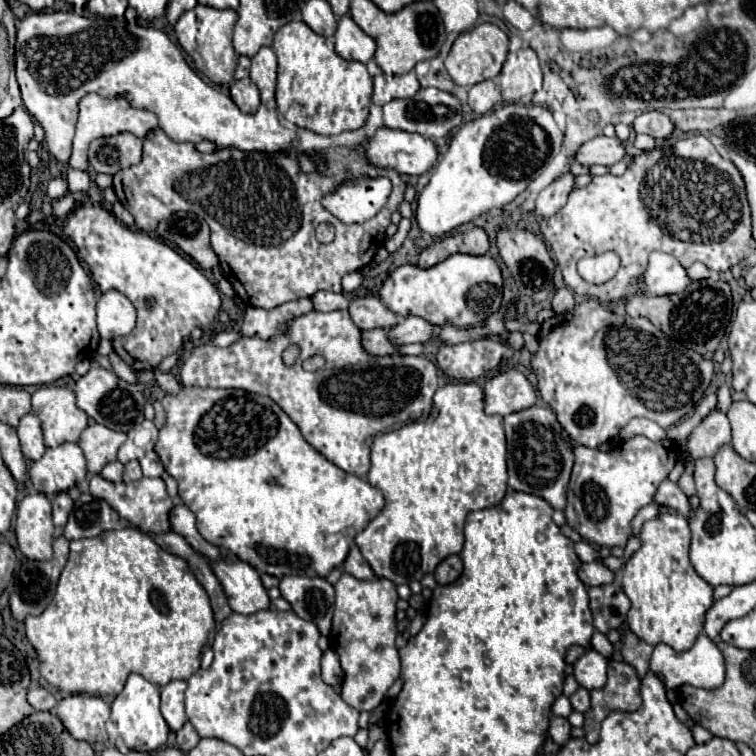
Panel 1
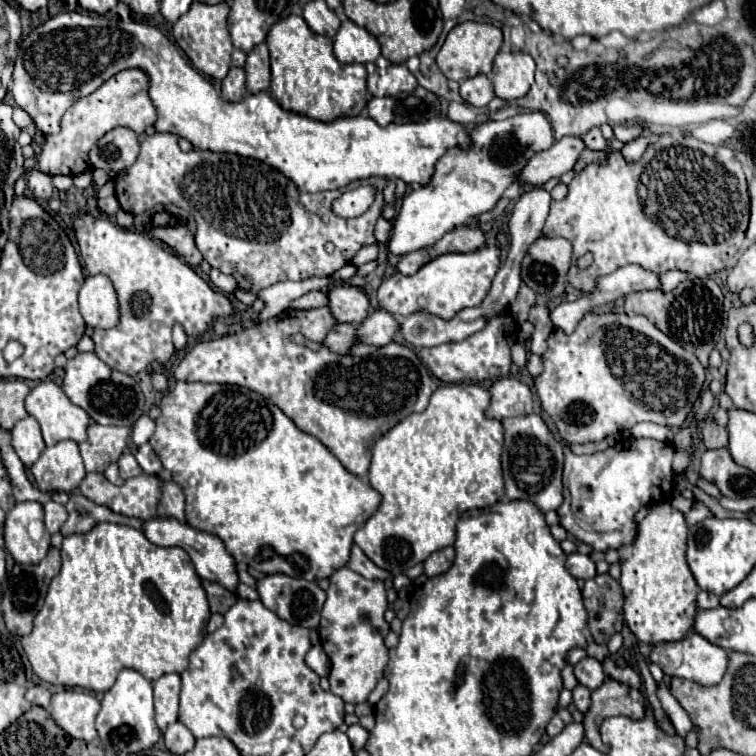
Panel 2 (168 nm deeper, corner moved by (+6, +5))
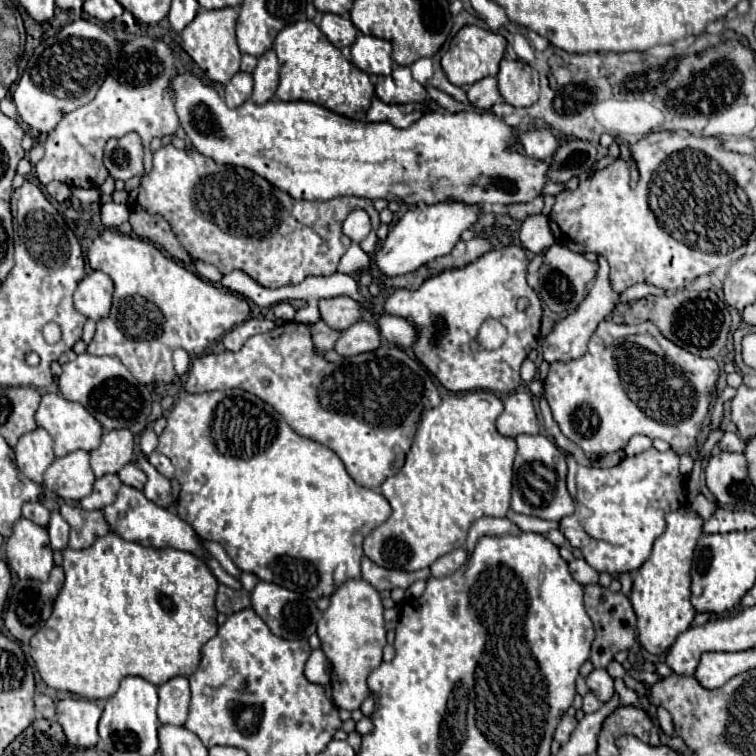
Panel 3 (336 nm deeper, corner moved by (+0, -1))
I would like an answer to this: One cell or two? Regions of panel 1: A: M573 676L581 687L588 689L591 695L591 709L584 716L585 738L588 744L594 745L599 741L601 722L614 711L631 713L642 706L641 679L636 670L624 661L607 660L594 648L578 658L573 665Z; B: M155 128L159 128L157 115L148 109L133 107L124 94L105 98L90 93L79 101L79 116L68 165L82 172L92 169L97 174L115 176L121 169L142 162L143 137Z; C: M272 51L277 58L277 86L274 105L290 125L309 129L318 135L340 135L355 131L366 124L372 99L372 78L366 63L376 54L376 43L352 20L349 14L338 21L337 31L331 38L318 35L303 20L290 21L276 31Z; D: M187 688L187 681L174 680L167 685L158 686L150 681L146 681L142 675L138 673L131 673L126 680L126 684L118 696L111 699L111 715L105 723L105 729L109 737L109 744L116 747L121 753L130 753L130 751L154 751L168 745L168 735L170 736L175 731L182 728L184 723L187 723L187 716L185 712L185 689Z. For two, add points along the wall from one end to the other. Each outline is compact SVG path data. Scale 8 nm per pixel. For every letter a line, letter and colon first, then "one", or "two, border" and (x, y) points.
A: two, border (609, 660), (606, 666), (606, 682), (600, 688), (589, 690)
B: two, border (142, 138), (127, 131), (96, 138), (89, 146), (90, 168)
C: two, border (332, 37), (334, 49), (343, 58), (359, 60), (365, 64)
D: two, border (161, 686), (159, 690), (159, 712), (172, 733)

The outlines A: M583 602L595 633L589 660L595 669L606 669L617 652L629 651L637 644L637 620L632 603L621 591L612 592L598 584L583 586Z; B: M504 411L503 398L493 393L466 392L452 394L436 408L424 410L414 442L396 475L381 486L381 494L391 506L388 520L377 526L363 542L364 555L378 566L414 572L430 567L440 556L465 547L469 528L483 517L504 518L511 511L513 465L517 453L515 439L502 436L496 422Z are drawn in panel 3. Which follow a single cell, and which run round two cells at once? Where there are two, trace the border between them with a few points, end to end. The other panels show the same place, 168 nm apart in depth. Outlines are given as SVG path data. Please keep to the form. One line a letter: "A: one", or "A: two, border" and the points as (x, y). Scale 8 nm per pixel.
A: one
B: one

